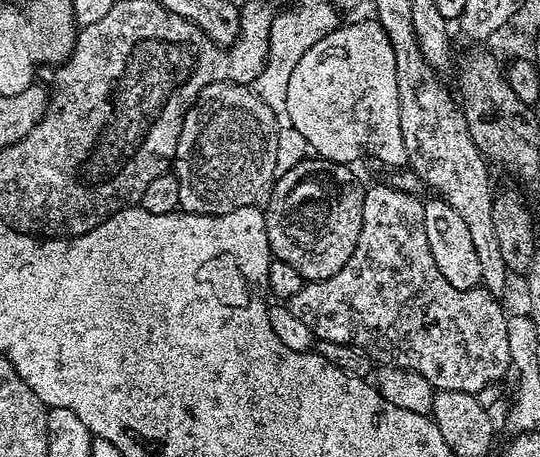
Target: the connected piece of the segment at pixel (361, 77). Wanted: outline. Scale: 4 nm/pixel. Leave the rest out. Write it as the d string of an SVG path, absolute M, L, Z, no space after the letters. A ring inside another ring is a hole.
M375 19L338 24L304 53L287 82L287 112L310 150L325 161L349 165L370 153L385 165L408 166L399 127L395 51L391 51L391 39Z

